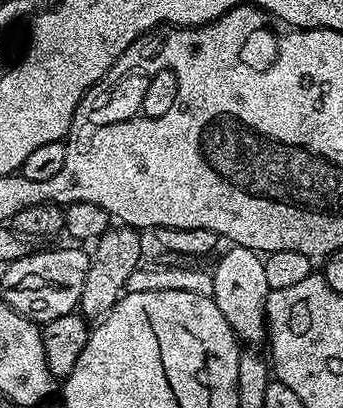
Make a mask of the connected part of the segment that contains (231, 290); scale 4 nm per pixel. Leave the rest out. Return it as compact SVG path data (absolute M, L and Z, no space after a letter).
M236 246L226 247L226 252L222 251L216 257L217 265L211 268L213 278L213 294L212 298L215 306L219 306L219 310L223 310L223 318L227 318L227 322L231 326L231 330L237 335L238 341L247 343L249 346L257 346L253 344L264 345L267 340L267 325L265 323L265 303L269 297L271 289L267 286L267 278L263 271L265 265L264 259L258 253L252 252L250 248L239 248Z

